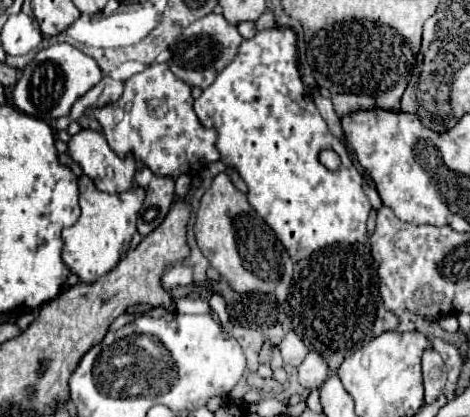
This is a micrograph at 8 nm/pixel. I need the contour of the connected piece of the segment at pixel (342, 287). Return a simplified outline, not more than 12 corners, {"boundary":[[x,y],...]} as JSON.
{"boundary":[[369,242],[295,262],[283,308],[333,372],[399,326]]}

